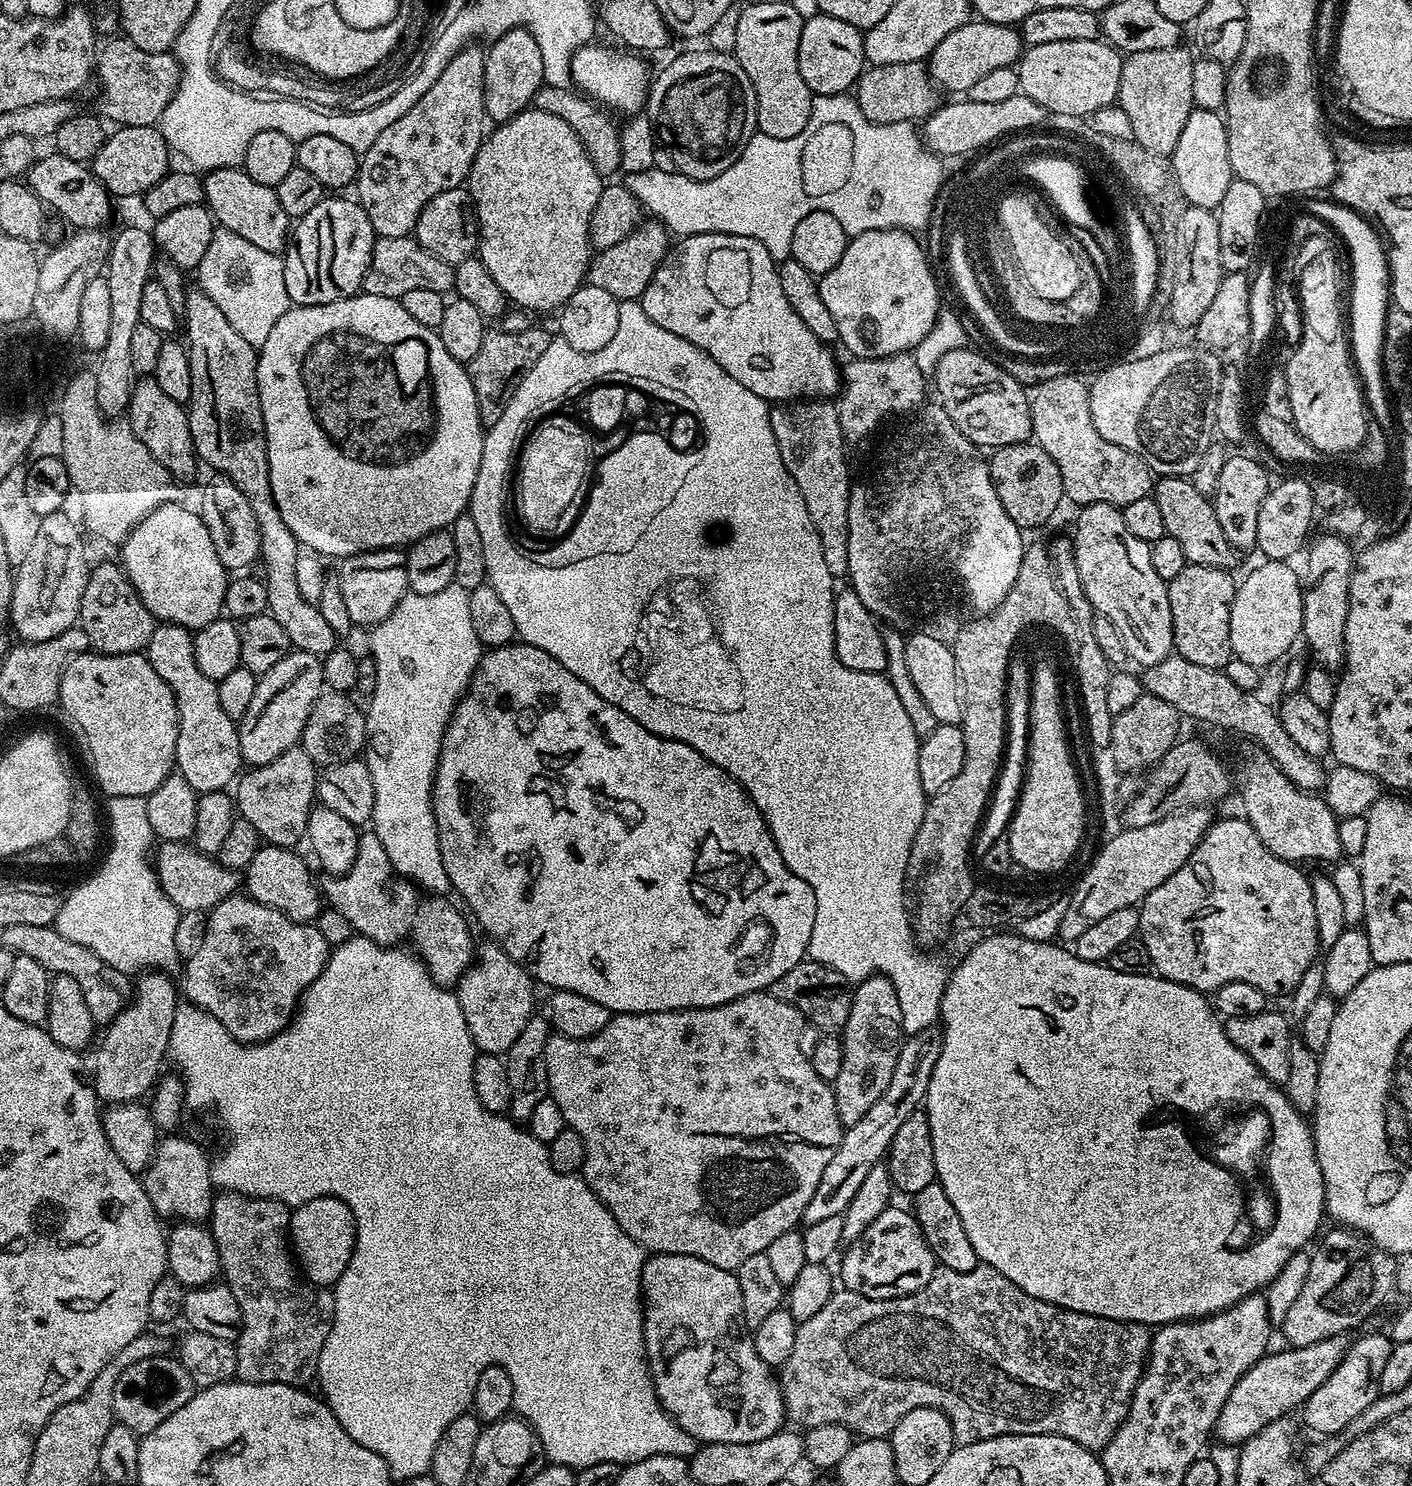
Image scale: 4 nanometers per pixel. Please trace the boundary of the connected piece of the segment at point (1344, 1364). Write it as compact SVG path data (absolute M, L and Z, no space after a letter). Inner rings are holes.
M1372 1332L1369 1336L1364 1336L1361 1340L1353 1339L1348 1345L1348 1353L1338 1362L1338 1370L1310 1394L1310 1398L1302 1406L1304 1420L1313 1428L1314 1431L1320 1432L1321 1437L1334 1436L1341 1432L1370 1402L1374 1402L1376 1397L1381 1395L1380 1379L1382 1370L1386 1366L1386 1358L1390 1358L1390 1350L1393 1343L1387 1335L1380 1332Z

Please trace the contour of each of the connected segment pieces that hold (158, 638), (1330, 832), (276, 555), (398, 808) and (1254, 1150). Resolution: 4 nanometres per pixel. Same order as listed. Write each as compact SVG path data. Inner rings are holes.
M157 623L152 640L149 642L146 655L150 666L158 670L158 678L170 686L174 694L174 702L178 710L178 742L176 743L175 771L197 794L202 792L225 791L241 775L242 761L240 758L240 730L237 721L225 714L218 699L218 683L215 680L206 678L202 670L198 670L198 662L194 662L193 633L189 629L177 624Z
M1252 750L1240 764L1238 792L1244 803L1243 819L1258 834L1262 846L1281 860L1299 865L1300 860L1332 860L1342 856L1342 842L1338 842L1338 817L1330 810L1323 795L1303 792L1263 750Z
M192 290L187 293L185 298L185 306L182 311L182 324L188 327L188 340L186 339L186 347L188 349L188 357L190 358L190 376L192 378L192 398L190 407L187 409L188 421L190 422L190 434L192 435L192 444L196 448L197 457L201 461L204 460L213 468L213 473L219 474L223 479L229 480L234 486L238 486L238 490L242 490L242 495L246 497L246 502L250 502L250 510L254 510L254 518L258 518L258 526L260 527L260 560L264 568L268 571L266 575L266 583L268 585L268 612L274 618L274 622L278 622L278 626L282 626L282 630L286 630L286 638L290 638L293 649L299 652L314 653L322 656L327 653L328 645L326 640L331 641L333 634L330 626L327 625L326 618L322 618L319 607L313 601L307 600L302 594L298 594L298 566L296 565L296 557L298 555L298 545L294 534L290 534L290 526L286 526L286 522L282 522L282 514L278 510L278 506L274 502L274 494L270 490L270 462L268 461L268 447L266 446L266 438L264 437L264 419L262 418L262 410L260 409L260 395L258 394L258 382L256 381L256 358L257 349L250 346L250 342L246 342L246 338L242 338L242 334L238 334L238 330L234 330L234 326L230 326L226 314L222 314L222 310L218 310L218 306L214 306L214 302L210 302L210 298L199 290Z
M455 582L450 586L446 586L446 590L438 590L438 594L418 594L417 592L409 591L400 599L398 606L394 606L392 613L381 624L375 625L370 632L370 635L372 635L370 655L377 668L377 681L370 703L368 704L370 706L366 708L366 715L364 717L366 730L368 731L366 763L370 770L370 778L374 778L374 810L372 811L370 828L371 831L376 833L378 842L382 842L382 846L386 850L386 858L391 862L392 870L396 873L397 877L411 880L413 884L419 886L428 894L444 894L450 888L450 877L446 874L446 866L442 860L438 826L436 825L434 810L432 809L432 783L436 777L438 758L441 756L440 743L444 737L444 729L448 727L448 723L452 717L452 712L456 709L456 704L461 696L467 692L468 683L472 680L472 675L476 667L479 666L482 655L482 645L477 632L474 631L474 621L470 618L470 598L468 597L468 593L469 589L458 586Z
M1220 1100L1220 1104L1212 1104L1212 1108L1204 1108L1204 1112L1184 1112L1184 1108L1176 1108L1172 1120L1176 1120L1176 1128L1184 1132L1188 1148L1192 1148L1204 1164L1220 1168L1220 1172L1236 1184L1236 1192L1240 1192L1240 1216L1236 1216L1232 1240L1228 1240L1228 1252L1252 1252L1256 1244L1264 1244L1264 1240L1276 1232L1276 1224L1280 1224L1280 1192L1276 1192L1276 1180L1272 1180L1272 1148L1276 1148L1272 1112L1268 1112L1264 1104Z

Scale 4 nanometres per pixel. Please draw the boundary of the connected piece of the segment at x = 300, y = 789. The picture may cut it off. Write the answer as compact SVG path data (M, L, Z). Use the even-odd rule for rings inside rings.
M302 746L278 754L274 762L249 767L234 784L234 807L239 819L250 822L261 841L295 849L296 843L308 835L308 819L318 800L317 779L318 766Z

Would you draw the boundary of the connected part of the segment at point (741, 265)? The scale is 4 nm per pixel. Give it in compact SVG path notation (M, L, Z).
M707 232L697 236L686 236L669 247L668 252L664 255L664 260L660 263L660 269L656 271L654 278L650 278L650 282L646 286L646 290L640 295L639 301L642 310L646 310L646 315L654 322L658 322L658 326L662 326L662 330L670 330L670 334L678 334L678 338L686 338L686 342L708 352L710 358L714 358L714 362L718 362L718 366L722 366L722 370L726 370L726 374L730 374L730 378L742 382L742 386L746 386L746 390L750 390L753 394L758 394L758 398L769 402L791 402L801 398L835 397L842 388L841 365L839 363L836 365L836 360L832 357L833 349L824 341L814 338L813 332L802 323L802 318L798 318L798 314L794 314L790 302L786 302L782 282L778 282L779 273L777 261L772 259L766 246L762 246L762 242L758 242L754 238L731 236L725 232Z

